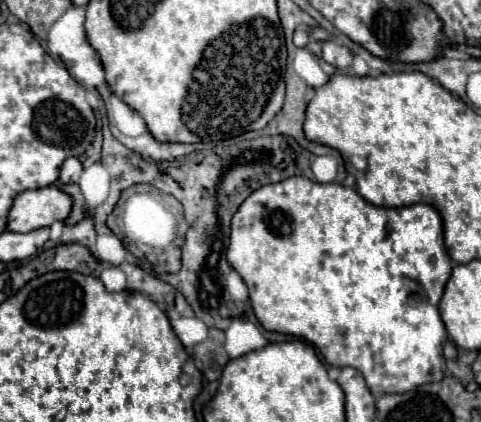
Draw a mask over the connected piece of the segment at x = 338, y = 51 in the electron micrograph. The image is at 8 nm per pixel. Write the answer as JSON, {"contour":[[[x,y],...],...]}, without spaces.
{"contour":[[[324,41],[322,59],[328,61],[330,65],[338,67],[338,69],[344,69],[344,67],[350,67],[352,65],[354,55],[352,55],[352,51],[346,45],[338,45],[338,43],[332,43],[332,41]]]}

